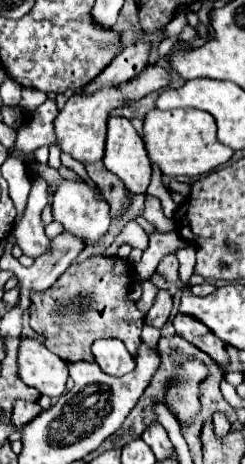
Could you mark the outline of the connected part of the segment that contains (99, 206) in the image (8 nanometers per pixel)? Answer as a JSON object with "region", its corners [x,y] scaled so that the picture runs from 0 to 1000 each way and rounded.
{"region":[[[261,386],[237,412],[212,425],[220,472],[261,485],[261,498],[343,515],[343,524],[392,524],[449,489],[449,446],[424,425],[392,416],[392,407],[335,386]]]}

